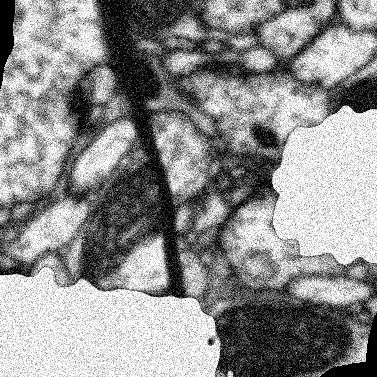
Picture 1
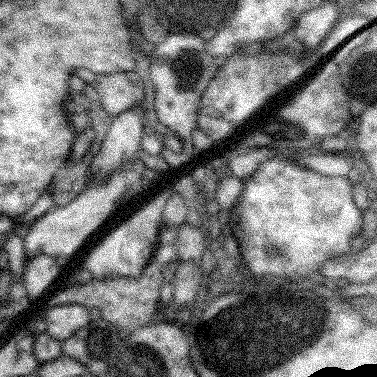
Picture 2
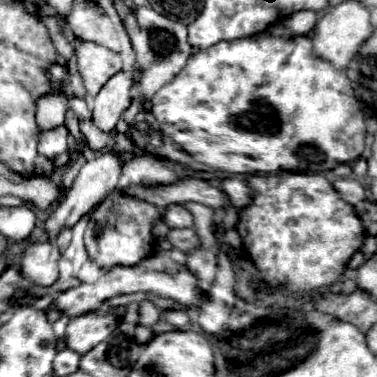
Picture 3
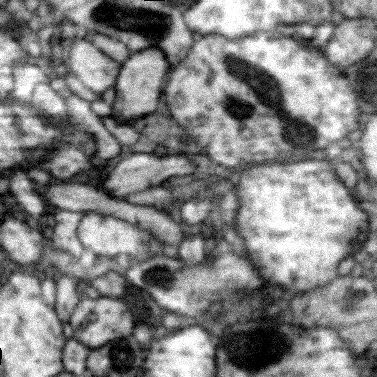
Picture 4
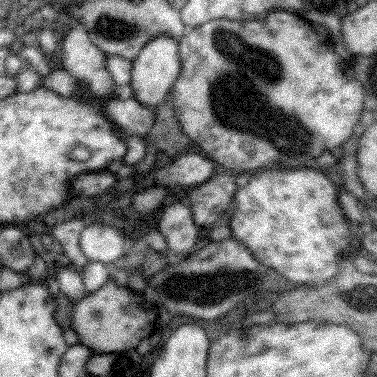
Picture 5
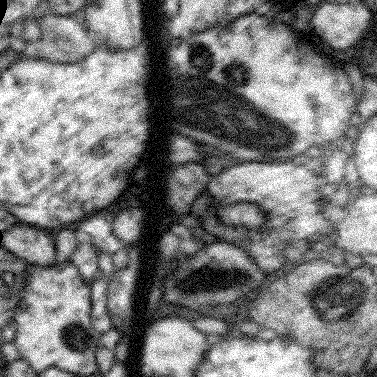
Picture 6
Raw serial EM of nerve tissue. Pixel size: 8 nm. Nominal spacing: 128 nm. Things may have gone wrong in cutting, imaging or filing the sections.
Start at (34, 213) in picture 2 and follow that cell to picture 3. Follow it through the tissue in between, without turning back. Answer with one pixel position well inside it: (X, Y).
(49, 144)

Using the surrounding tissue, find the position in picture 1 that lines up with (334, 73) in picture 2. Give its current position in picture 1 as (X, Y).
(329, 92)

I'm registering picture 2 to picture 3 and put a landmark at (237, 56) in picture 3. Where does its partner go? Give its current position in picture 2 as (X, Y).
(264, 58)

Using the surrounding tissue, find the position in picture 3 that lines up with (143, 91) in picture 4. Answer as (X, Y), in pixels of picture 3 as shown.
(132, 88)

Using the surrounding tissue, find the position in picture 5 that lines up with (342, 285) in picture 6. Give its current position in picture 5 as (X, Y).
(368, 289)

